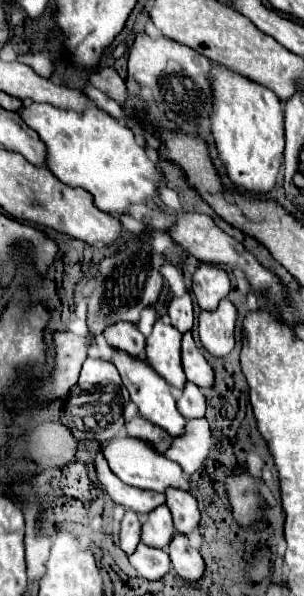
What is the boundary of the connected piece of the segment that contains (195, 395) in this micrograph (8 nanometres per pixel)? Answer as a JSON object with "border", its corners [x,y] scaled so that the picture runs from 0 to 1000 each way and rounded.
{"border":[[[615,643],[602,653],[595,669],[582,673],[582,683],[609,703],[655,703],[674,696],[674,666],[655,649],[635,643]]]}

